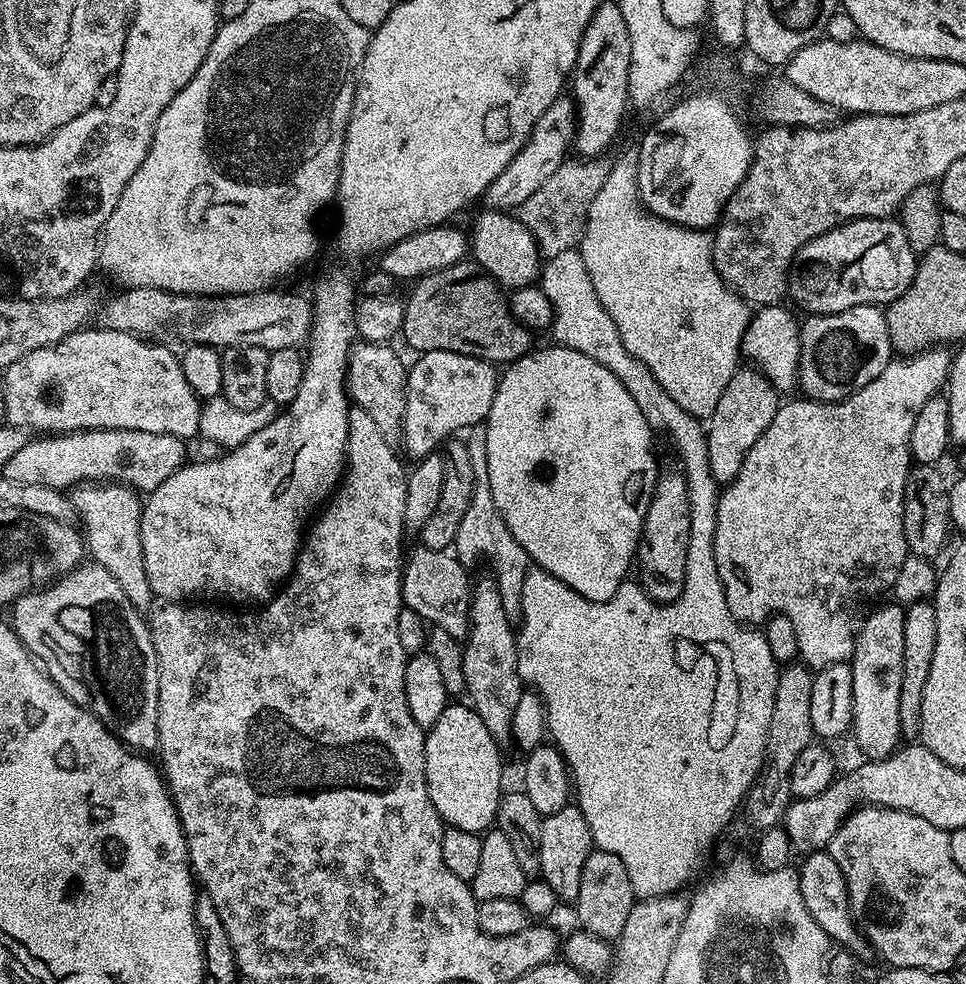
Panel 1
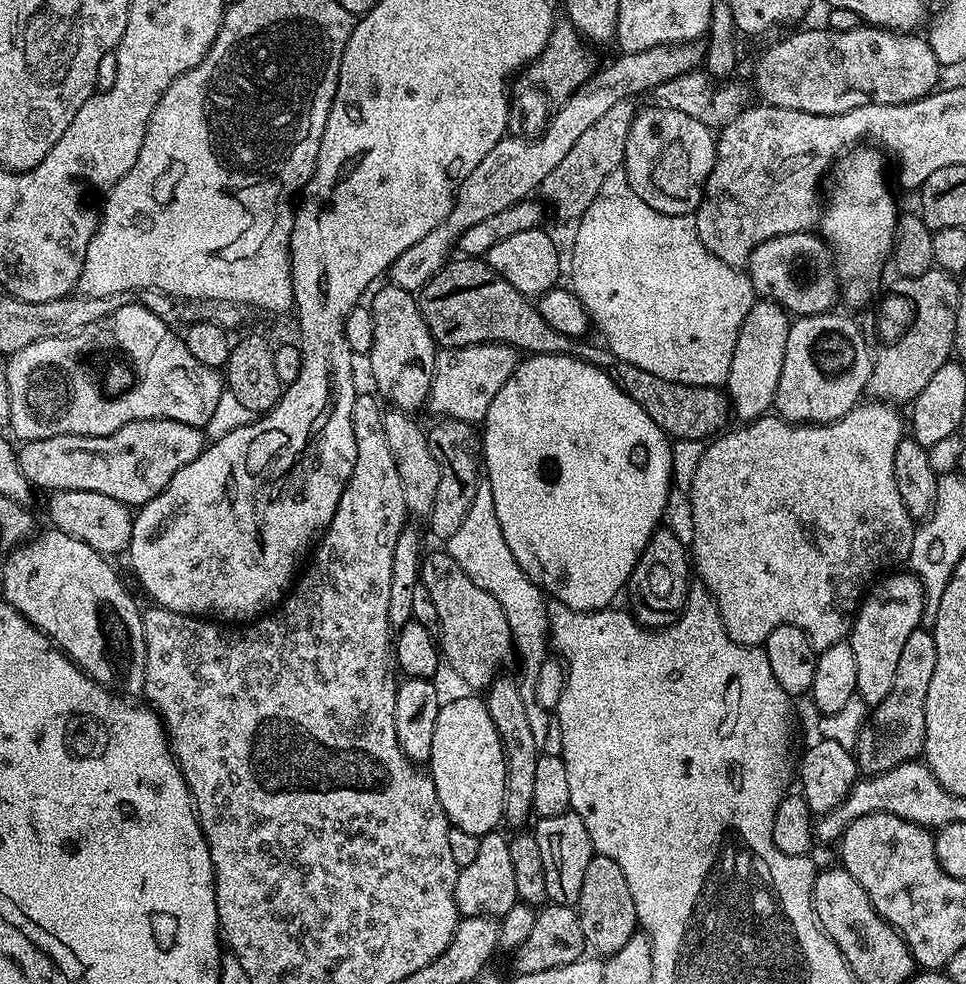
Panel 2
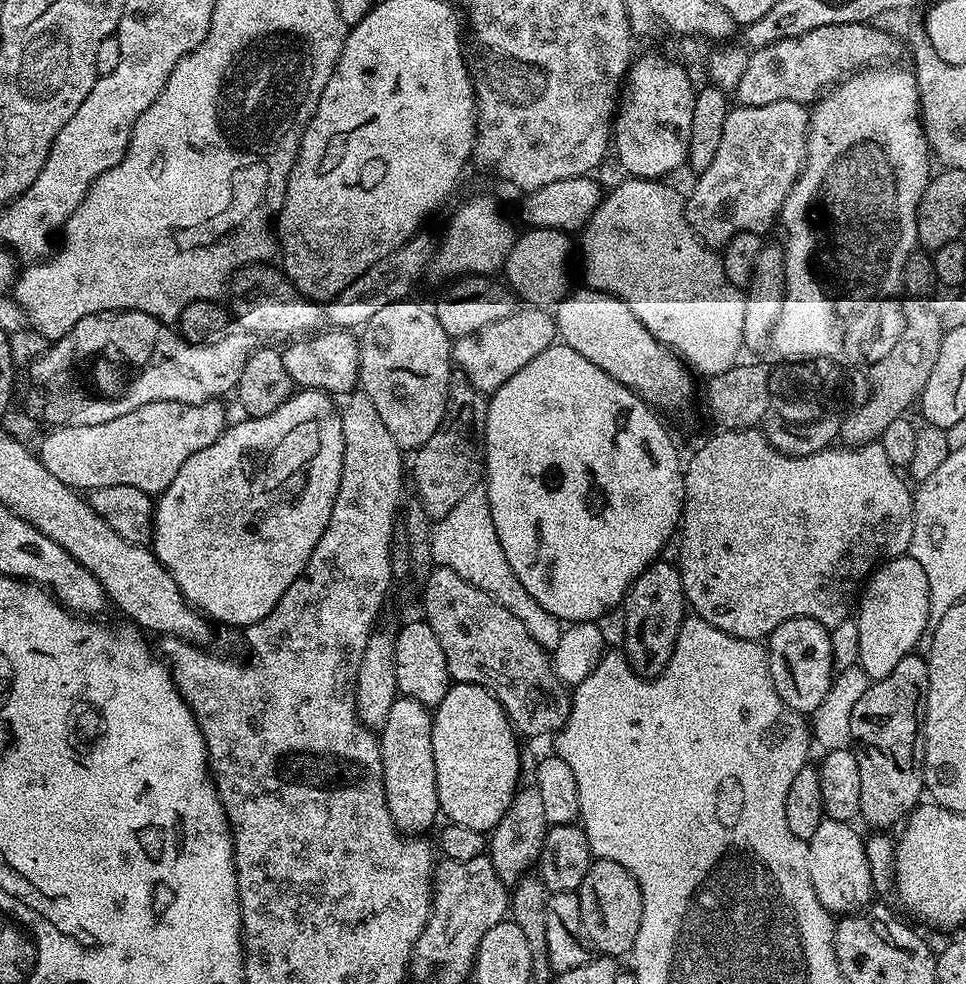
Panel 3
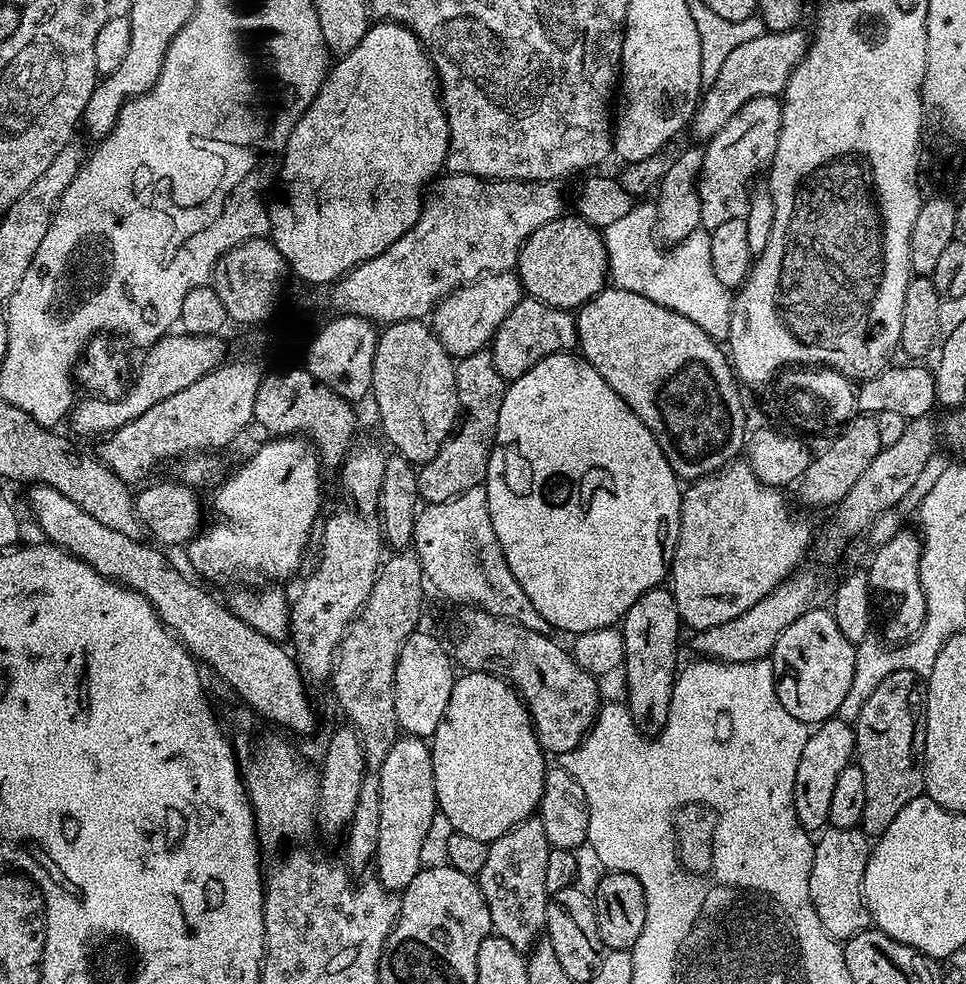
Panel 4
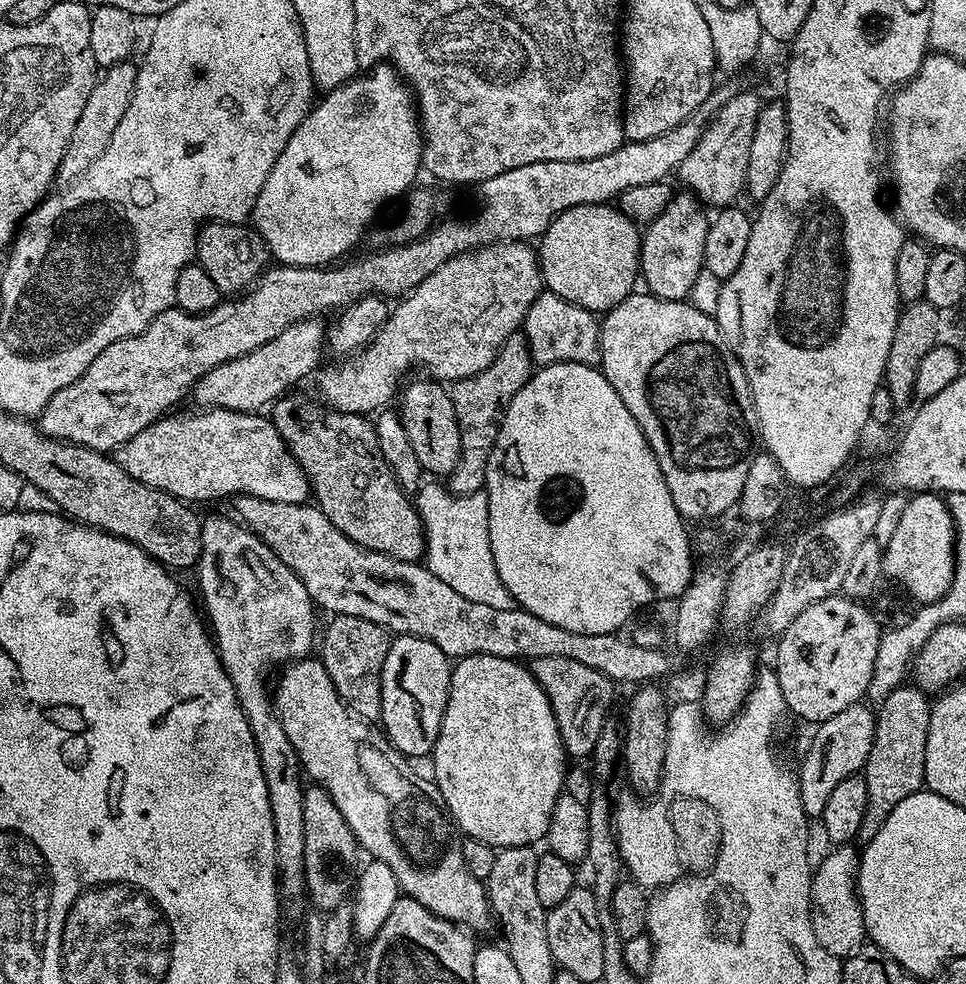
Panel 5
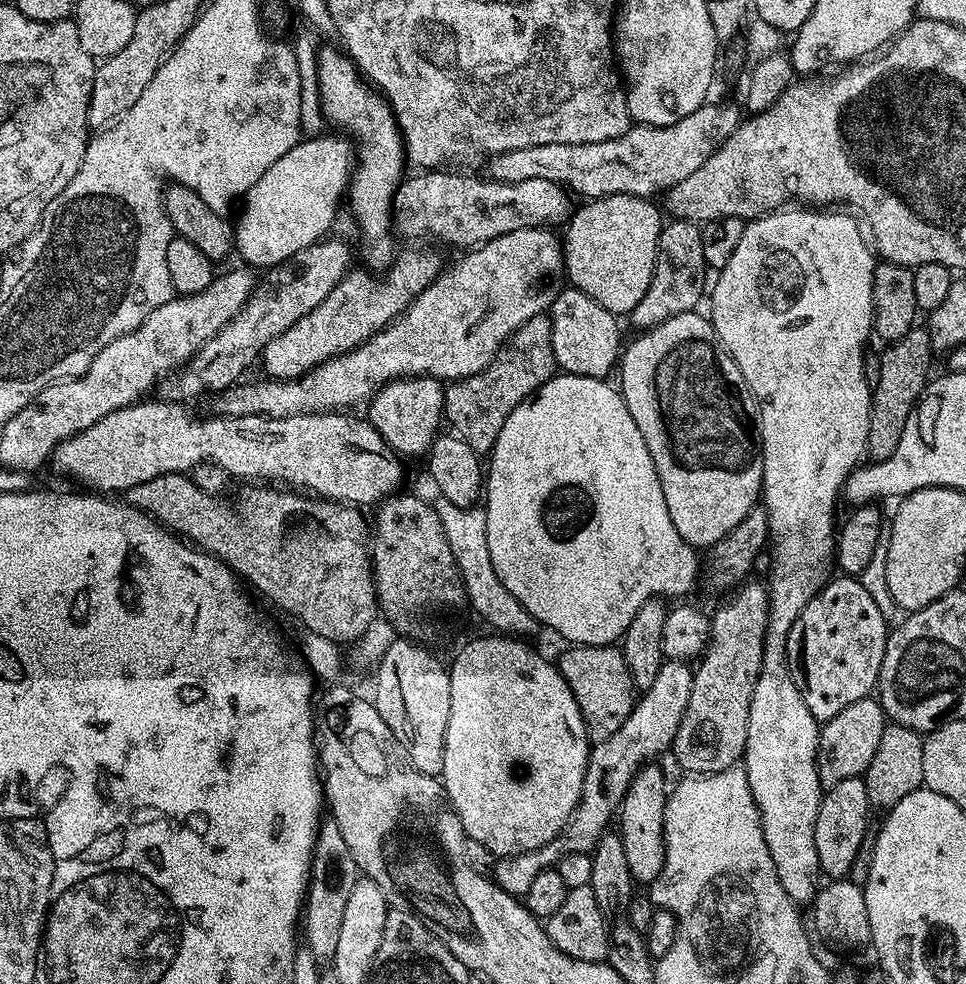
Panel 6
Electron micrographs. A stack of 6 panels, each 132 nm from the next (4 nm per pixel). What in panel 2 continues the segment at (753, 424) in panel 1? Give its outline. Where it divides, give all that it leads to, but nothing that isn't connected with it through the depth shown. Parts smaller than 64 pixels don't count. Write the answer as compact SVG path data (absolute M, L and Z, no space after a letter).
M763 298L757 299L750 314L746 314L738 330L738 342L734 342L734 358L730 358L730 374L726 381L726 395L737 421L756 420L775 405L778 378L782 378L782 358L786 358L789 323L789 313L781 304Z

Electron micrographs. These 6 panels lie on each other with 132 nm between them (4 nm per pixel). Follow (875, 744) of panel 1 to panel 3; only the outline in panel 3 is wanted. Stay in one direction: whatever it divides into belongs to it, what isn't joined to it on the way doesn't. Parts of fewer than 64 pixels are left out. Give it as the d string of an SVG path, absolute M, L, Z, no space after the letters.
M911 554L884 561L868 577L859 593L854 619L858 626L859 666L868 675L869 681L886 678L886 674L892 673L894 666L898 666L898 662L915 649L912 647L920 639L925 639L930 628L928 616L933 615L932 601L926 570L918 566Z

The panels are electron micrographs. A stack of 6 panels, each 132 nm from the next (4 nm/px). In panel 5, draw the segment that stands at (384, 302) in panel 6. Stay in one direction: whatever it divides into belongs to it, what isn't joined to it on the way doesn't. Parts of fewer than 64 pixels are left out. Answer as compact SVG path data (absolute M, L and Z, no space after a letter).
M313 318L294 322L294 326L286 326L278 338L270 338L266 346L258 346L258 350L242 354L242 358L214 366L214 370L210 370L196 383L194 397L200 403L197 405L253 414L267 409L289 390L295 389L292 387L303 376L310 375L312 371L315 373L321 367L320 355L326 352L326 324L324 328L322 321Z

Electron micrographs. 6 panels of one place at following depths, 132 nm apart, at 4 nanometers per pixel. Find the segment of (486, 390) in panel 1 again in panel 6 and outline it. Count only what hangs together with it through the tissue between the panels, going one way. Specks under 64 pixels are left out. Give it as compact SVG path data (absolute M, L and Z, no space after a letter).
M564 286L557 291L546 315L552 324L554 358L561 373L599 380L611 377L611 372L613 375L622 351L617 313L606 310L606 306L582 294L582 290Z

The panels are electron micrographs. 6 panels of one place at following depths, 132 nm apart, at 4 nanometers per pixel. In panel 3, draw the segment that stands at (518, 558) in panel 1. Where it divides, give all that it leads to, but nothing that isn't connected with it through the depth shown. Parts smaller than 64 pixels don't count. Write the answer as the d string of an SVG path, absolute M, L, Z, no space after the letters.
M487 487L471 488L442 519L435 521L432 529L432 563L433 565L449 568L458 574L468 584L478 586L486 594L490 594L542 646L545 650L554 648L558 635L558 621L554 614L542 610L530 594L526 594L526 586L518 582L514 570L510 570L510 562L506 562L506 553L502 550L502 542L498 542L498 530L494 530L494 518L490 514Z

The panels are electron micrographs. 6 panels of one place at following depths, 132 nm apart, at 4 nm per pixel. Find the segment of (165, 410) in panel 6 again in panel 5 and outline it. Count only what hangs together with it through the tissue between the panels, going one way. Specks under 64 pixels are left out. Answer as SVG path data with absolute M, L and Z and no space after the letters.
M208 408L207 410L196 410L200 412L188 412L185 416L176 416L177 414L165 414L156 420L142 434L134 434L130 442L126 442L121 448L117 448L114 453L114 459L130 478L142 482L146 486L154 486L158 490L168 492L172 496L177 496L179 500L185 502L196 502L192 500L220 500L223 496L231 497L233 494L243 494L253 496L270 502L290 502L291 504L302 504L309 499L310 485L308 478L305 476L302 466L292 456L292 451L284 444L284 439L277 434L276 427L273 426L271 419L264 414L253 414L251 412L231 412L225 408Z

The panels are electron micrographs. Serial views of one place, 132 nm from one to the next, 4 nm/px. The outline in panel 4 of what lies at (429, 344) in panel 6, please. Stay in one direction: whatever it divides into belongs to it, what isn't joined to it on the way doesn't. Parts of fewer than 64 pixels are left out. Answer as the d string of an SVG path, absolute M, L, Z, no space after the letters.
M515 271L491 272L489 276L478 278L458 290L454 290L450 295L443 296L437 302L436 307L430 313L432 333L436 335L436 339L440 341L440 345L448 351L449 356L453 358L473 356L475 352L485 351L489 347L492 335L498 330L498 326L502 326L506 314L510 314L510 310L514 310L514 306L518 306L521 298L520 278L516 275Z

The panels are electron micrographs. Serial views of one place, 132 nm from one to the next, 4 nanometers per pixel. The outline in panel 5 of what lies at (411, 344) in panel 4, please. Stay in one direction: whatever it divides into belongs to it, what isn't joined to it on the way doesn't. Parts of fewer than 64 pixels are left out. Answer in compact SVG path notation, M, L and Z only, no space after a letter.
M431 378L423 379L417 384L403 385L398 396L398 415L406 426L406 434L414 446L414 454L418 454L418 462L425 473L433 472L436 475L433 477L446 478L460 465L460 431L454 414L452 393L443 383Z

